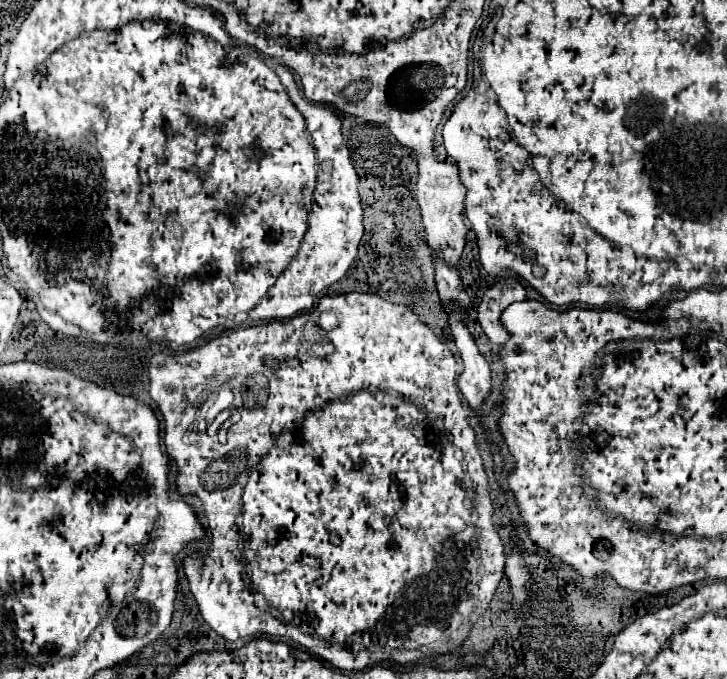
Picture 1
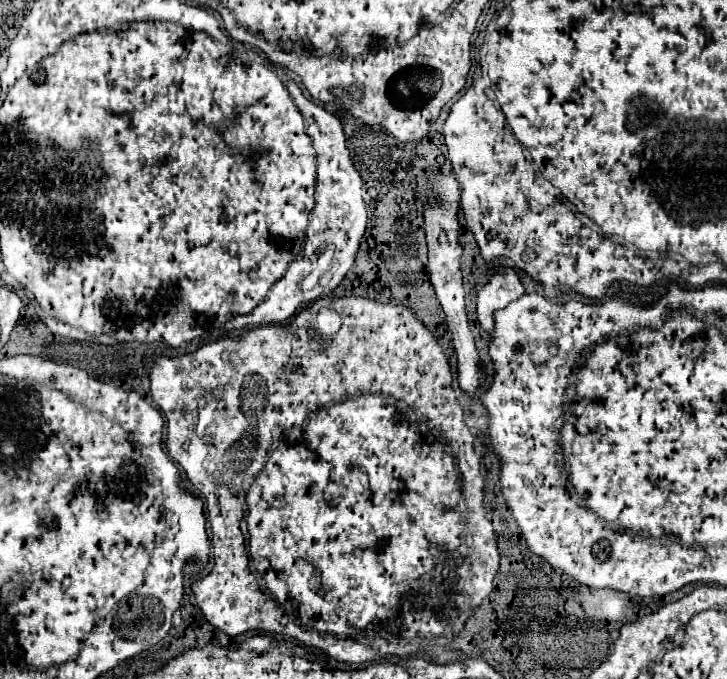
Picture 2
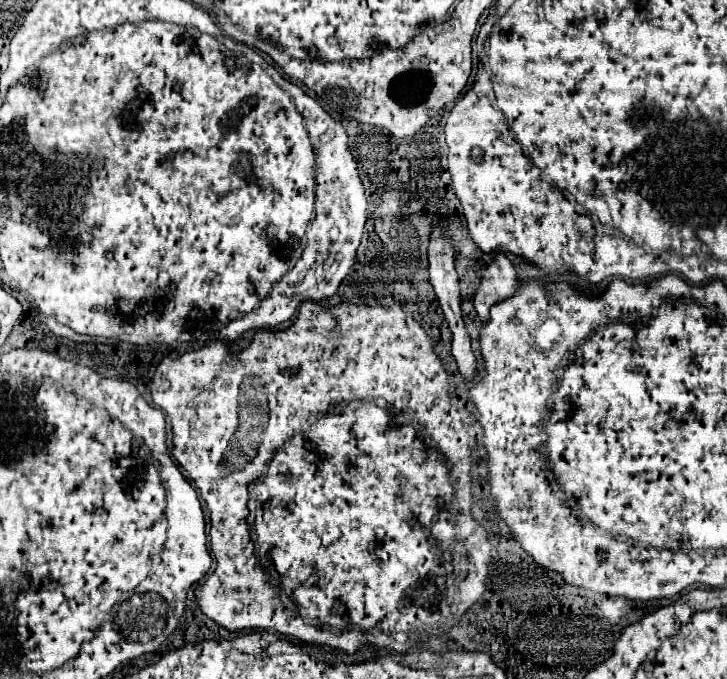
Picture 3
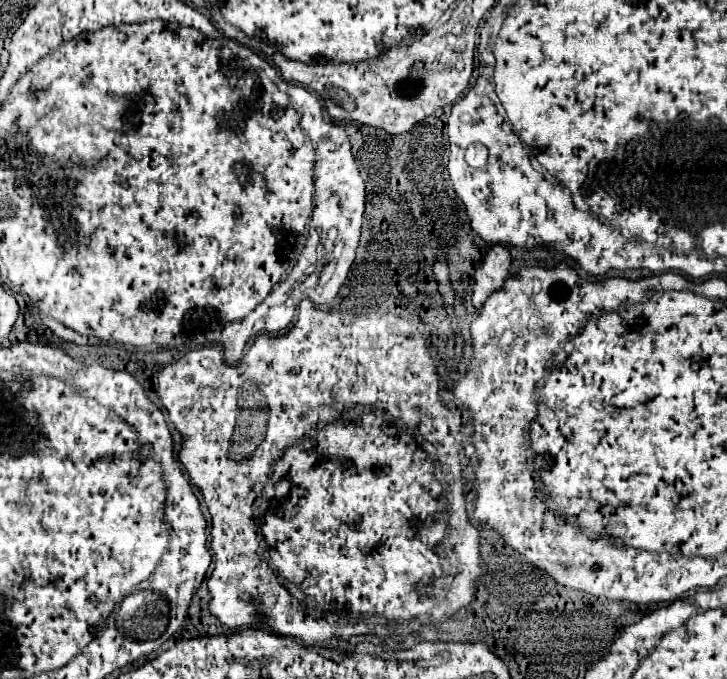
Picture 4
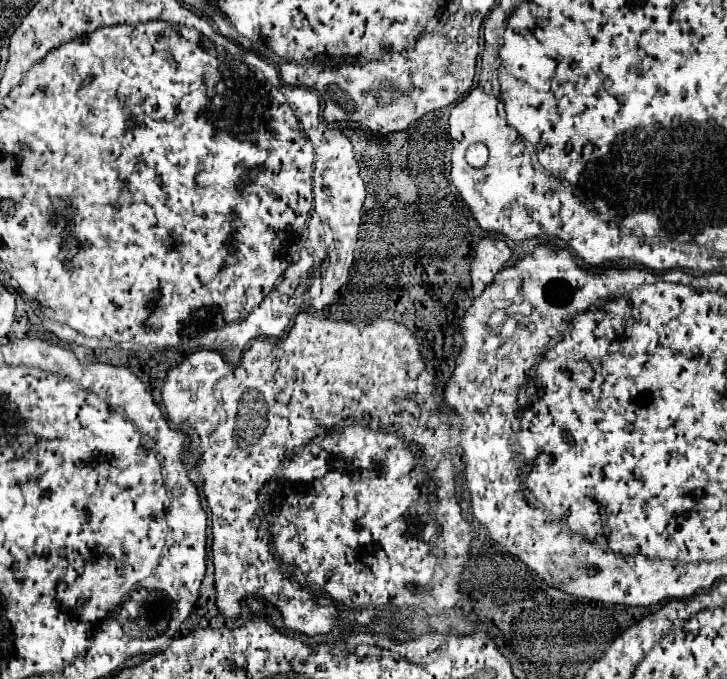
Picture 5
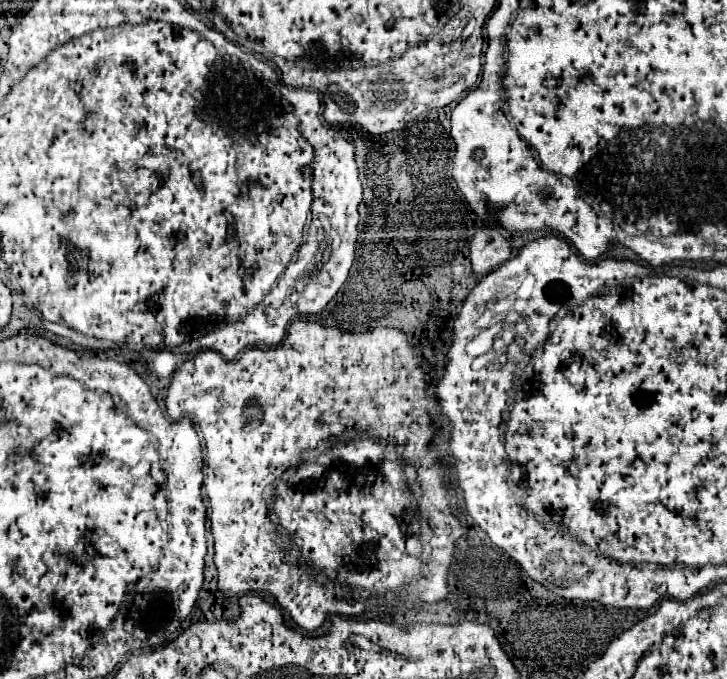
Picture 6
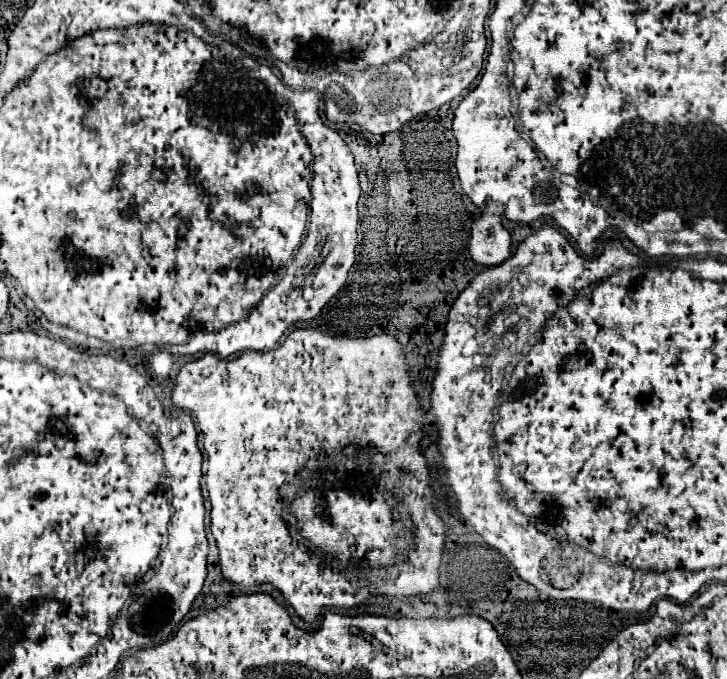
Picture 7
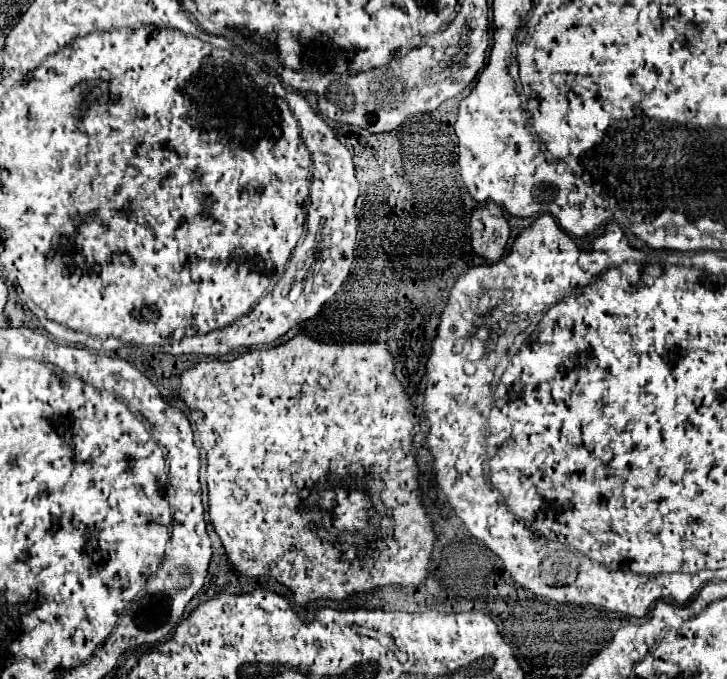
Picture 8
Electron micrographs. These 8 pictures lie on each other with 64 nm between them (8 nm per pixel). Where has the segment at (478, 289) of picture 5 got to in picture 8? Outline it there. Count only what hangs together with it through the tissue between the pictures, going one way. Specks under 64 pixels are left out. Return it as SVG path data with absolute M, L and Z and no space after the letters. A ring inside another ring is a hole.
M492 201L478 206L470 220L472 230L472 252L482 256L484 262L498 262L510 238L510 228L504 218L503 209Z

